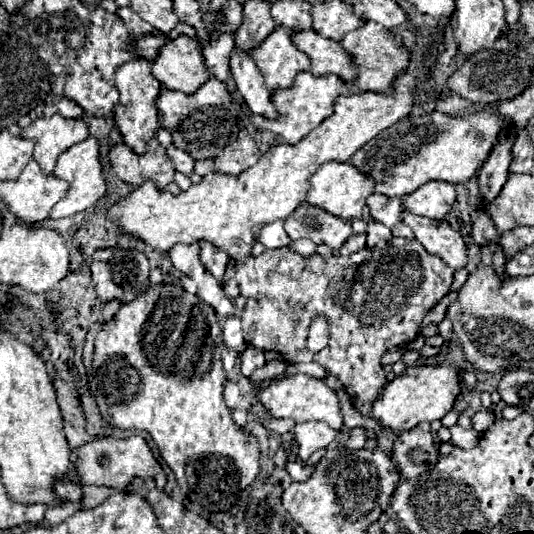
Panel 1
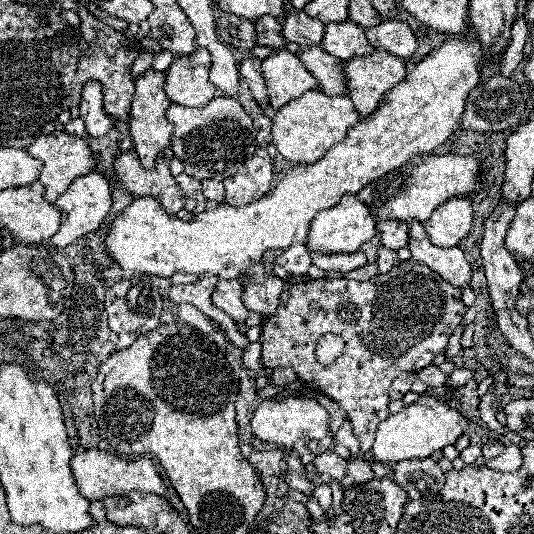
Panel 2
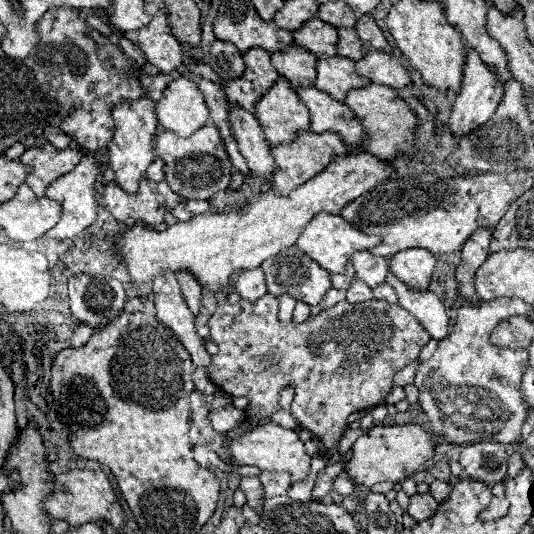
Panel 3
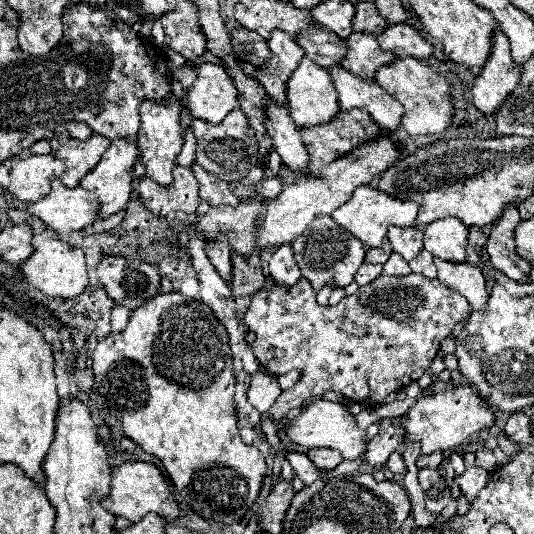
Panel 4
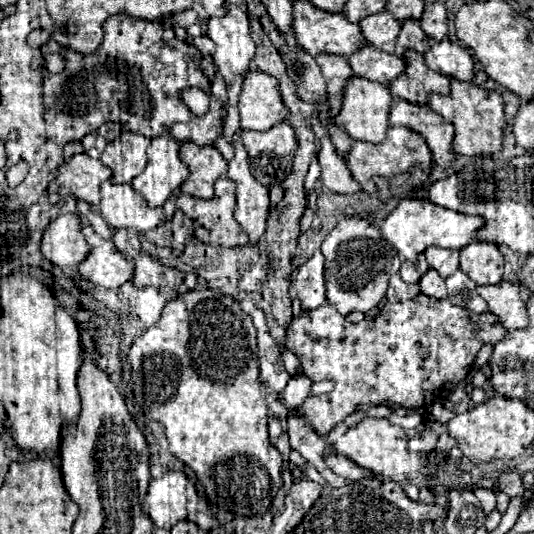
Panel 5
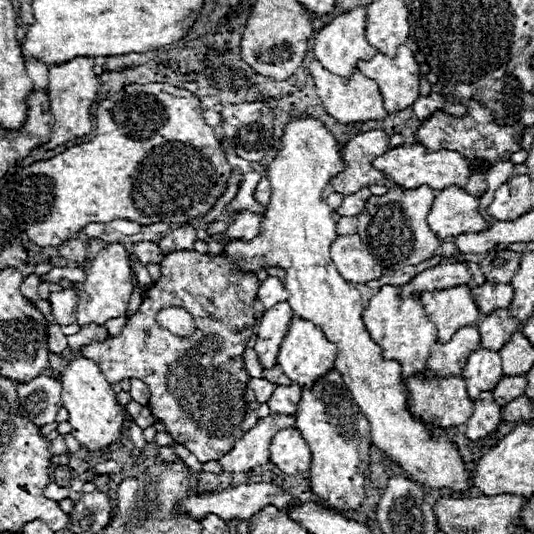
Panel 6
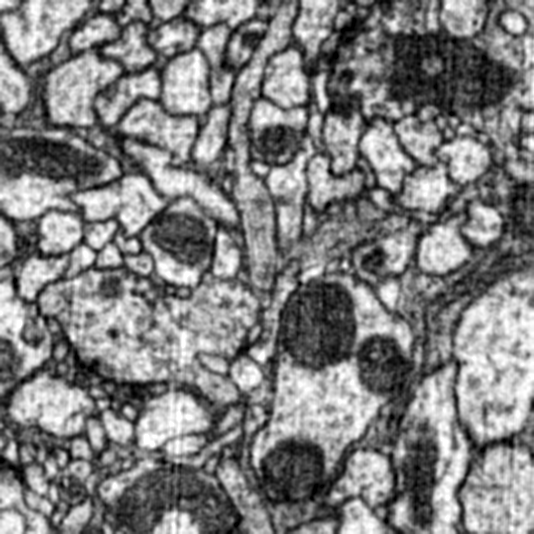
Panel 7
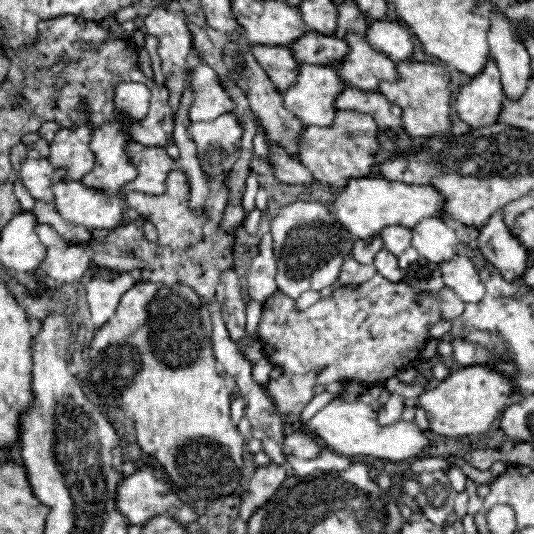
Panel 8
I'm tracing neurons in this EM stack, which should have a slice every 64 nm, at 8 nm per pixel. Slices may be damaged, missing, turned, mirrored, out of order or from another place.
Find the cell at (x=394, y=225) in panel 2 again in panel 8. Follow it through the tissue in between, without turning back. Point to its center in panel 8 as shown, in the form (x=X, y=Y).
(x=397, y=239)

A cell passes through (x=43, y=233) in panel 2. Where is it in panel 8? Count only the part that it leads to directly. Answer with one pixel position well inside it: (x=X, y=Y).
(x=77, y=205)

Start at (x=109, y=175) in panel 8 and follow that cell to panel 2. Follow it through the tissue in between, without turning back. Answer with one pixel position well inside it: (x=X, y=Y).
(x=87, y=202)

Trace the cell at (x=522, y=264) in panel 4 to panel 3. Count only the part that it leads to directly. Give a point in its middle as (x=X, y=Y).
(x=475, y=252)

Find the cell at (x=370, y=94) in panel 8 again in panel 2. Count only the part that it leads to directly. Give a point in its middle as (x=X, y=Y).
(x=328, y=70)

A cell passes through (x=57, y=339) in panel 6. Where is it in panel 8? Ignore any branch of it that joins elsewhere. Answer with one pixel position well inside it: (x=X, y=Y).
(x=391, y=412)

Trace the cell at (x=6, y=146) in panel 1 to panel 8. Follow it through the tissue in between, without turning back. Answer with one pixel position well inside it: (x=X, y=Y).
(x=38, y=176)

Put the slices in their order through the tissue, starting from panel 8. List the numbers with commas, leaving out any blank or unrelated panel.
8, 5, 7, 4, 3, 1, 6, 2

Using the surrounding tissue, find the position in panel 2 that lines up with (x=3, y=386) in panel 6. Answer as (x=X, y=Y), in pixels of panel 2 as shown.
(x=410, y=519)

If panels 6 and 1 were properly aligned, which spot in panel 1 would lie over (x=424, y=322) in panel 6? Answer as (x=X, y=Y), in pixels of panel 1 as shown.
(x=288, y=80)

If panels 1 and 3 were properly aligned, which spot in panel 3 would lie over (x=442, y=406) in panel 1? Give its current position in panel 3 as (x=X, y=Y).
(x=404, y=468)

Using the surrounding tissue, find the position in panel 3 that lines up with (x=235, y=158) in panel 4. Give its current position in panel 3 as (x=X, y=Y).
(x=207, y=176)

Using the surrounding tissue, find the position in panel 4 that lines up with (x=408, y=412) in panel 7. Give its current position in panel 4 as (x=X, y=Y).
(x=101, y=428)

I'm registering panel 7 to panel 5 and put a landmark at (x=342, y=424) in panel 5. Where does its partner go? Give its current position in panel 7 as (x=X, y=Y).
(x=194, y=400)

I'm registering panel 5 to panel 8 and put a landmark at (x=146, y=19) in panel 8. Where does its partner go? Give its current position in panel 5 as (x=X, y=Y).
(x=211, y=26)

